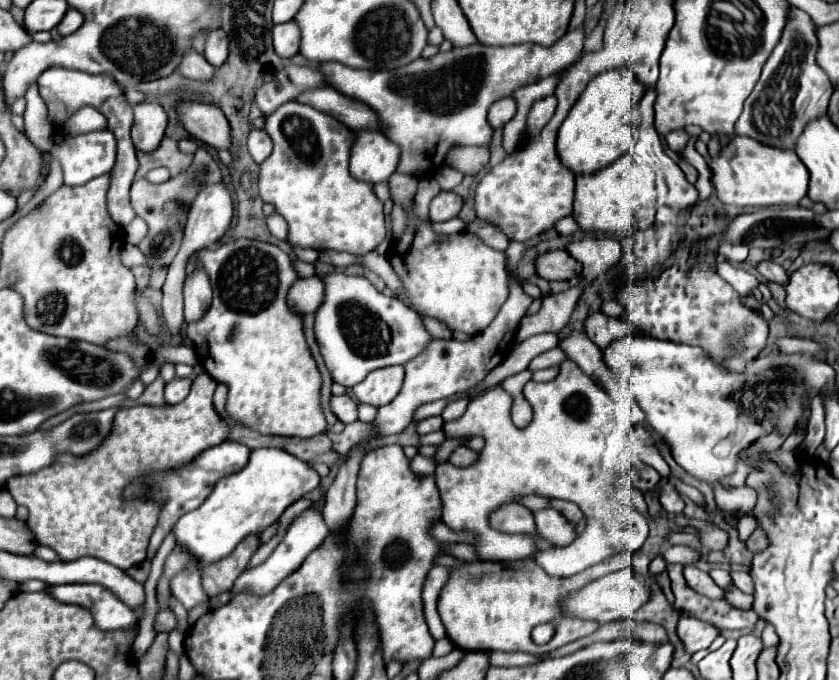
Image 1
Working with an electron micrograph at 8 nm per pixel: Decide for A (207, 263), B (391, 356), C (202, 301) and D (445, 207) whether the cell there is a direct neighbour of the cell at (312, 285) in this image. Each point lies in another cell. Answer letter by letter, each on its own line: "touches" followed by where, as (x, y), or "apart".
A: touches (287, 299)
B: touches (324, 295)
C: apart
D: apart

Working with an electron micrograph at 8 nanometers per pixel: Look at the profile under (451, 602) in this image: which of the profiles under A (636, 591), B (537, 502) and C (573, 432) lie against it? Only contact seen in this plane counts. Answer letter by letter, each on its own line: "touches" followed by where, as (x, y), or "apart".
A: touches (581, 588)
B: touches (524, 506)
C: touches (508, 533)

